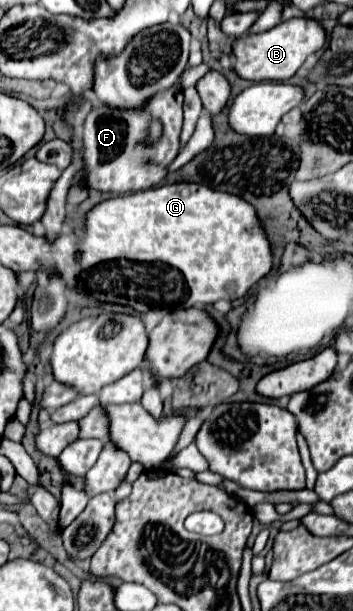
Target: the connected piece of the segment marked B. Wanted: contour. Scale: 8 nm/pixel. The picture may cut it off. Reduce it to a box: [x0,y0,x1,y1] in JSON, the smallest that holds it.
[234,17,326,81]

